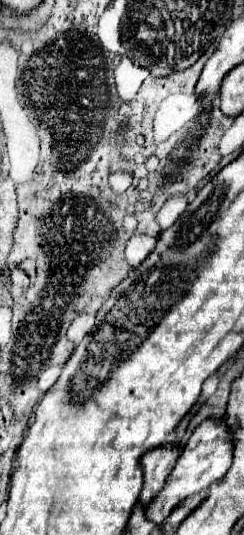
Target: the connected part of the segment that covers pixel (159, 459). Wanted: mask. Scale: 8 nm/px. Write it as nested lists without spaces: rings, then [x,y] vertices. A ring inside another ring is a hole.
[[[159,447],[143,455],[141,459],[141,469],[143,469],[143,489],[139,495],[139,505],[147,507],[155,495],[163,489],[175,461],[177,461],[179,451],[171,447]]]

